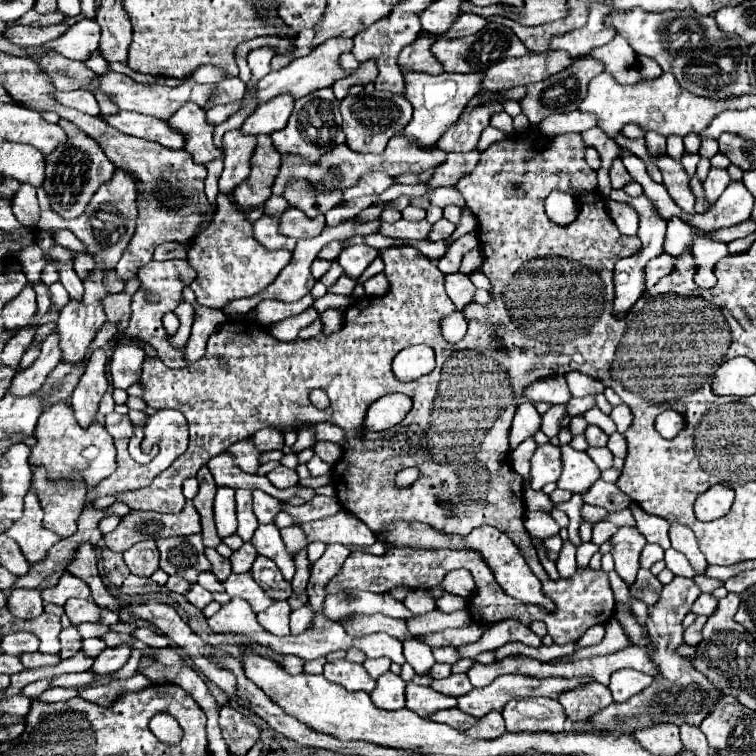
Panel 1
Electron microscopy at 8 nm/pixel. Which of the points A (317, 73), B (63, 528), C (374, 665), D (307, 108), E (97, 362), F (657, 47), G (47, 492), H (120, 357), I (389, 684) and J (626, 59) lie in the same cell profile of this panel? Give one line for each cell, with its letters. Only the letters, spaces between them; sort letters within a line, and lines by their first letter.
A
B G
C
D
E
F
H
I
J

